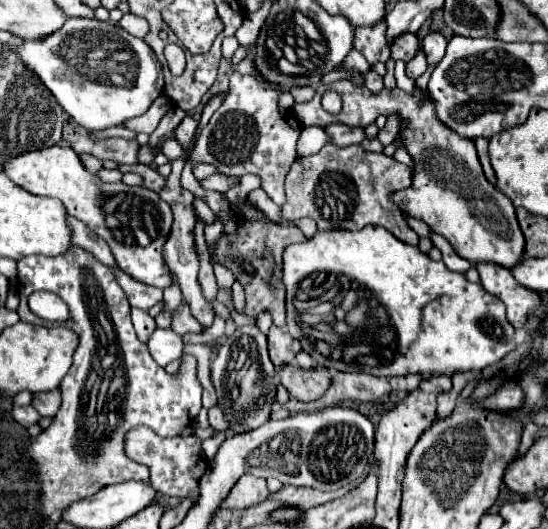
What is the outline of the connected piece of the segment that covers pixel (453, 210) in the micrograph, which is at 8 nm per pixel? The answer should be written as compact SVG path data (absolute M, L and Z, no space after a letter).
M337 81L331 85L323 85L323 91L335 91L343 99L343 109L339 115L331 115L321 107L321 97L315 95L309 103L295 105L293 111L297 121L307 125L325 123L353 123L359 127L367 127L379 115L399 113L401 119L409 119L409 125L403 127L401 139L405 141L405 149L415 161L415 175L411 187L393 195L393 201L401 211L407 211L411 217L421 219L429 225L431 231L443 235L459 257L467 259L471 265L477 263L497 263L501 267L513 269L525 251L525 237L519 229L515 207L501 195L483 175L481 163L477 159L477 151L471 139L461 139L449 127L441 127L433 115L433 101L427 97L421 103L421 91L415 89L413 95L403 93L401 89L383 89L379 95L371 95L367 87L355 87L351 81Z

